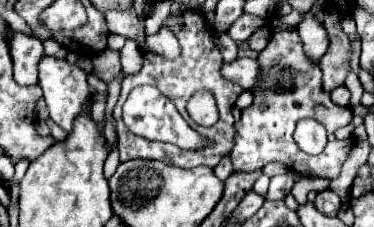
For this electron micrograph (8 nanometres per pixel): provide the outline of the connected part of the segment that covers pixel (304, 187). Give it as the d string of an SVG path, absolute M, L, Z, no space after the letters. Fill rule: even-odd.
M302 177L292 188L291 194L298 204L302 205L308 201L308 193L314 191L320 193L329 188L330 180L322 178Z

